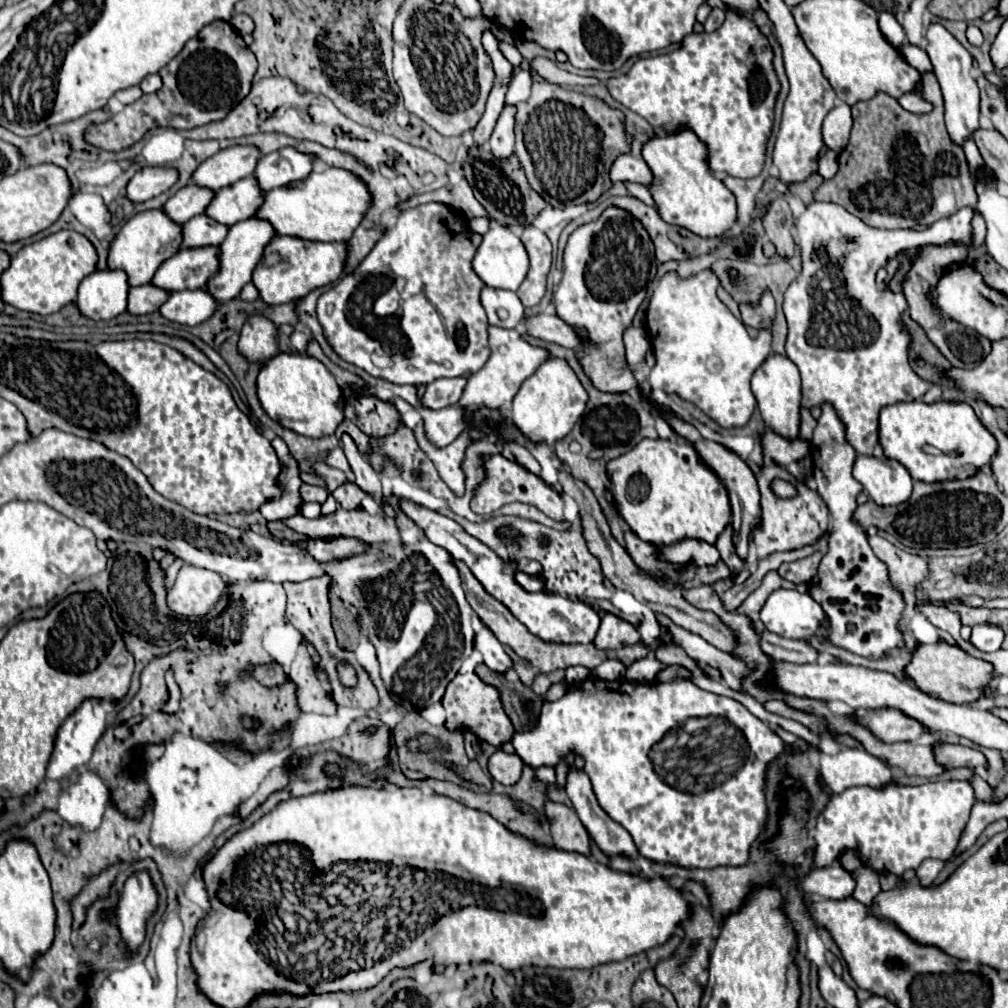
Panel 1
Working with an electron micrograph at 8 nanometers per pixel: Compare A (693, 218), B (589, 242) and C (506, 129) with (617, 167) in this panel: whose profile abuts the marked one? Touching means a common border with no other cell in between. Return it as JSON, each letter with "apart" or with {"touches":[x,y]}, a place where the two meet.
{"A":{"touches":[649,169]},"B":"apart","C":"apart"}

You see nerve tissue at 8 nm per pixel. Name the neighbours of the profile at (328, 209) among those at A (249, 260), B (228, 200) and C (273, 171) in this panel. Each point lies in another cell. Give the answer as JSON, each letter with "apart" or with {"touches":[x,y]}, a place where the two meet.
{"A":{"touches":[269,222]},"B":{"touches":[261,205]},"C":{"touches":[293,182]}}

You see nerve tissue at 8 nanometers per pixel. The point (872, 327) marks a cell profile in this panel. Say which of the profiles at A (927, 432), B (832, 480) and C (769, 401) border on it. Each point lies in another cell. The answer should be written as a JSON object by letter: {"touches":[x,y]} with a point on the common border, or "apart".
{"A":{"touches":[886,406]},"B":{"touches":[843,422]},"C":{"touches":[799,374]}}

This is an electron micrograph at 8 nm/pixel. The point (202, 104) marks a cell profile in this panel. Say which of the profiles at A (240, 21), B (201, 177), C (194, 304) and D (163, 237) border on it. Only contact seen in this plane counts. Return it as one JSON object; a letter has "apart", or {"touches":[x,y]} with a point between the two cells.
{"A":{"touches":[234,29]},"B":"apart","C":"apart","D":"apart"}

